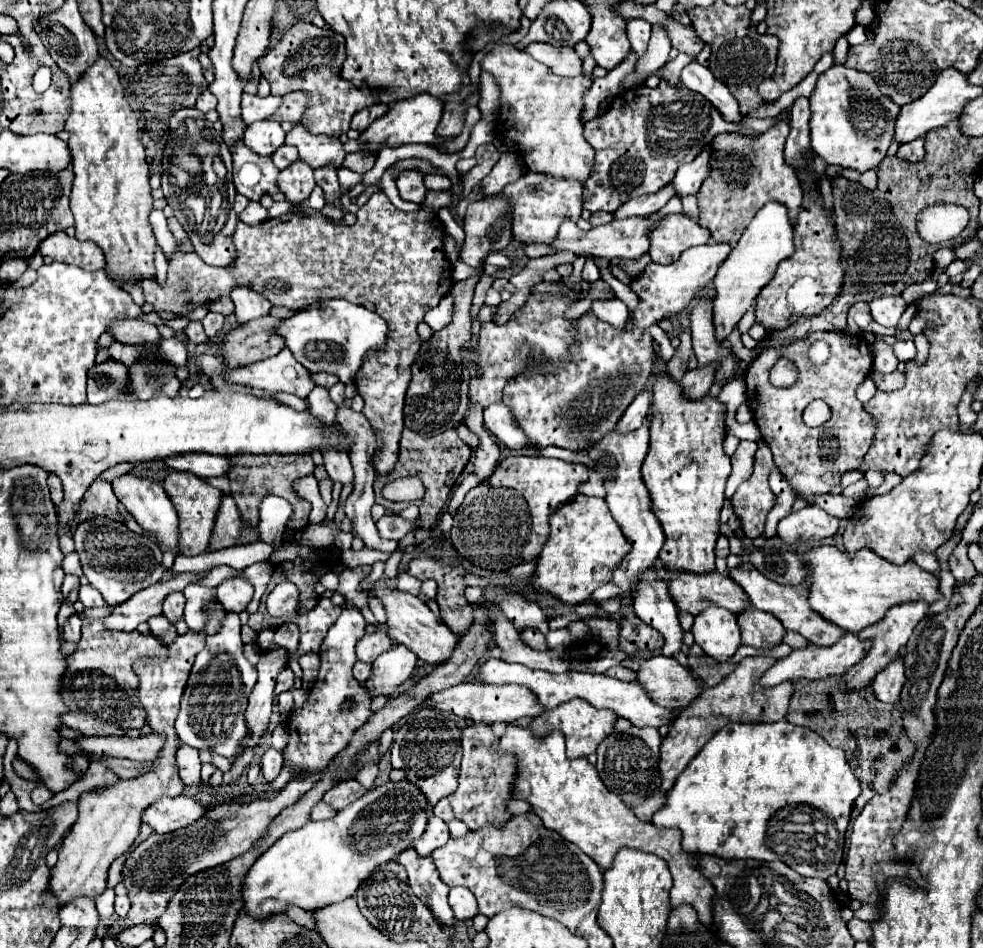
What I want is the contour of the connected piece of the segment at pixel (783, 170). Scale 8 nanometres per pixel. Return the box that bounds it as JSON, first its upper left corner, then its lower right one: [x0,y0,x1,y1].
[698,109,802,245]

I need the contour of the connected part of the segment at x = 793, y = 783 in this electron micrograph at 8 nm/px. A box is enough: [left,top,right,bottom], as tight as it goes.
[652,719,860,879]

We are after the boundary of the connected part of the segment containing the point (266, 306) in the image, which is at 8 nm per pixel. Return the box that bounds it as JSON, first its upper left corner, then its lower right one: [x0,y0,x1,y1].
[232,287,270,325]

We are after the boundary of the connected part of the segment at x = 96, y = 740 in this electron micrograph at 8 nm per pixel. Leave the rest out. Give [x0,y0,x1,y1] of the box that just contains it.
[74,735,164,761]

